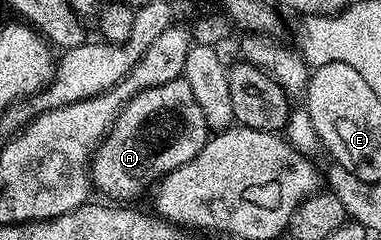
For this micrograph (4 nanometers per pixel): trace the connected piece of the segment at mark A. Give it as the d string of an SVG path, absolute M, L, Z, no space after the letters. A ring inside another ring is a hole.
M184 77L171 80L170 83L162 84L158 87L147 88L141 91L140 94L130 100L126 108L122 110L122 114L118 116L117 123L111 127L109 134L102 140L101 146L98 148L97 153L92 159L92 185L95 187L96 193L106 194L106 199L109 200L123 200L119 198L137 198L145 189L148 191L150 188L156 187L157 183L165 178L171 172L175 172L175 168L179 168L183 164L187 164L187 160L191 160L197 155L204 147L205 143L209 141L211 131L207 120L203 120L203 111L199 109L199 104L195 100L195 92L191 92L191 84L185 82Z

